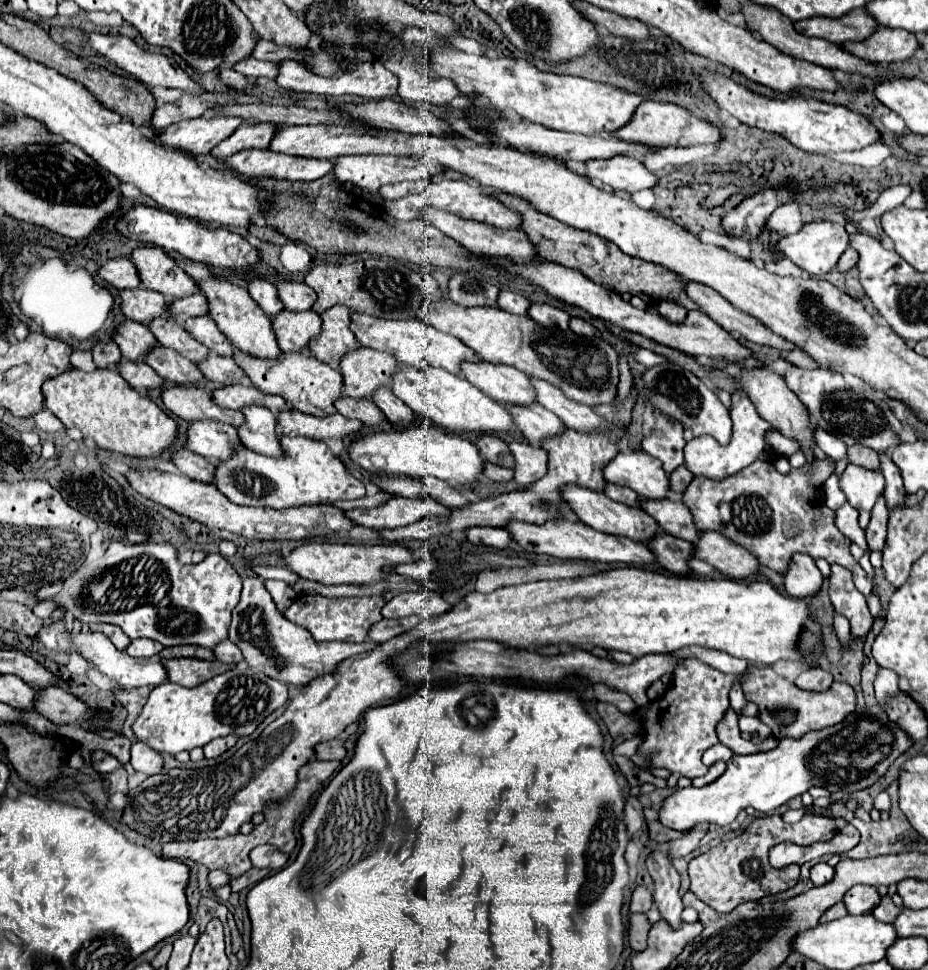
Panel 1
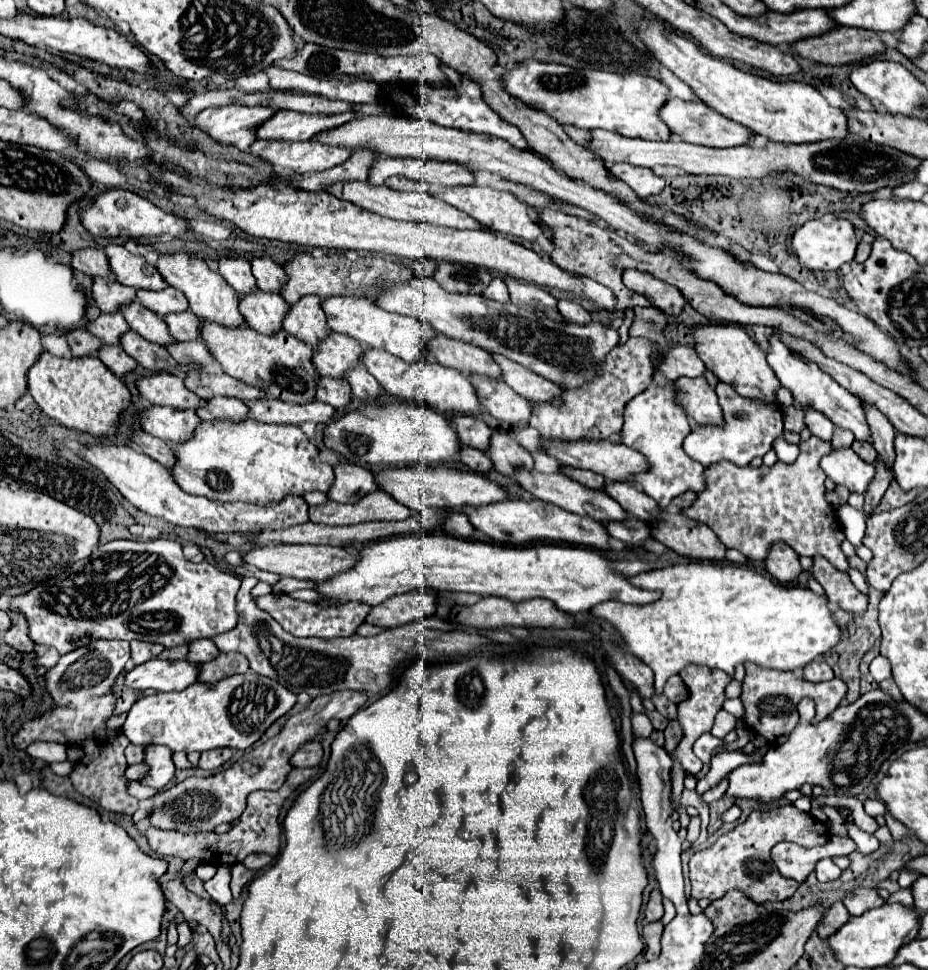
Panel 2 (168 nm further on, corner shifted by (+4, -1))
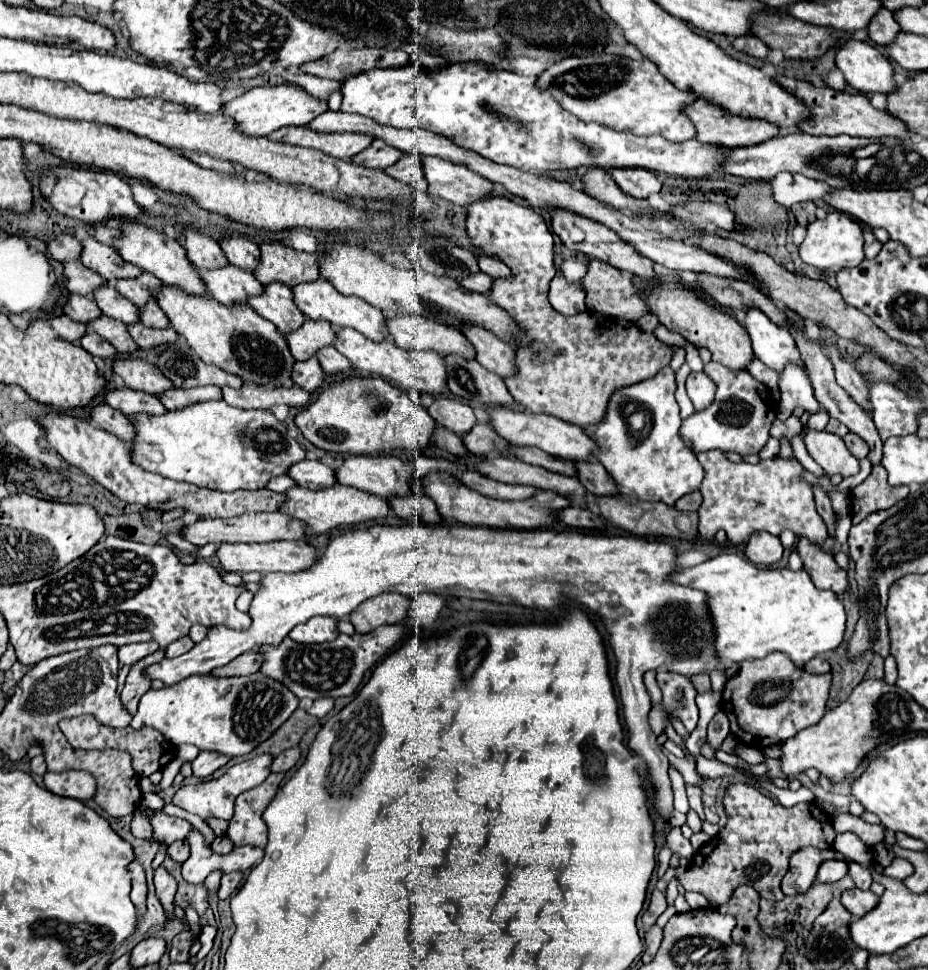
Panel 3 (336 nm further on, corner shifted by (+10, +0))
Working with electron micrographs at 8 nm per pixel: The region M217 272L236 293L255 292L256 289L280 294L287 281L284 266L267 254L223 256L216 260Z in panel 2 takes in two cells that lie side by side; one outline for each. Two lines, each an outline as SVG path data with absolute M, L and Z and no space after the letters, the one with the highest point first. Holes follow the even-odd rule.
M245 255L223 256L216 260L217 272L235 289L236 293L244 294L255 292L257 283L251 273L249 257Z
M255 254L249 257L251 273L255 277L257 287L263 291L280 294L280 289L287 281L284 266L267 254Z

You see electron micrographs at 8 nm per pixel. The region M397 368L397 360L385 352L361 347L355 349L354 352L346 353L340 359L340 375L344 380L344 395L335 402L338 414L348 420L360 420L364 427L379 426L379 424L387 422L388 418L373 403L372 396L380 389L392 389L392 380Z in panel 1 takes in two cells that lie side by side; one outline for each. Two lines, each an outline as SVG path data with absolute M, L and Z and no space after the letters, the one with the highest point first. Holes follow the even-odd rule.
M361 347L346 353L340 359L344 395L357 400L372 400L380 389L392 389L397 368L397 360L385 352Z
M343 395L335 402L335 408L348 420L360 420L364 427L379 426L388 420L372 400L357 400Z

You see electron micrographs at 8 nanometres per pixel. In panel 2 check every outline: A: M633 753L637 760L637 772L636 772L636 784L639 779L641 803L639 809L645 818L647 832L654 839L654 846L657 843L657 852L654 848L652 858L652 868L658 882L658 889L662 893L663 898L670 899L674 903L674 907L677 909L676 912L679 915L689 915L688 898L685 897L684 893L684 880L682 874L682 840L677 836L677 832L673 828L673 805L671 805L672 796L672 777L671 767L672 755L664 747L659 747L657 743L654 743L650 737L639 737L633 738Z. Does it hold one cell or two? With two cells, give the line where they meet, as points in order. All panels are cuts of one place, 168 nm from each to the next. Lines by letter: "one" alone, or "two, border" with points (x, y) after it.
A: one

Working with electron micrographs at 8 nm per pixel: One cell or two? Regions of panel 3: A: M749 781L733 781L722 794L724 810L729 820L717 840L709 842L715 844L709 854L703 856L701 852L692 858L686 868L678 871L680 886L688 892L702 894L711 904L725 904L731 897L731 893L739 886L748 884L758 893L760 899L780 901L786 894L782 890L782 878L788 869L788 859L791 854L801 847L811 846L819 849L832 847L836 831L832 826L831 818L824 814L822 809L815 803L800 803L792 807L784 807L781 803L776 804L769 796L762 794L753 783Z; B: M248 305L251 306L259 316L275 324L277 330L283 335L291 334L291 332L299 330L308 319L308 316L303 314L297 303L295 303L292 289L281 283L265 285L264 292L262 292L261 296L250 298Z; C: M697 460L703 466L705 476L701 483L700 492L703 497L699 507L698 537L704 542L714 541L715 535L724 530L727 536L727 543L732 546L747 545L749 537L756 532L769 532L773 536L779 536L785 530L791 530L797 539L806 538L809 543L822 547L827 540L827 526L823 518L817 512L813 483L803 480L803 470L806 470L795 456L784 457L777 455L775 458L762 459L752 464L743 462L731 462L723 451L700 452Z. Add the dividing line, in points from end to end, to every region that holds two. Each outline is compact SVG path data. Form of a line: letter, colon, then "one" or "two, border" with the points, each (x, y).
A: one
B: one
C: one

